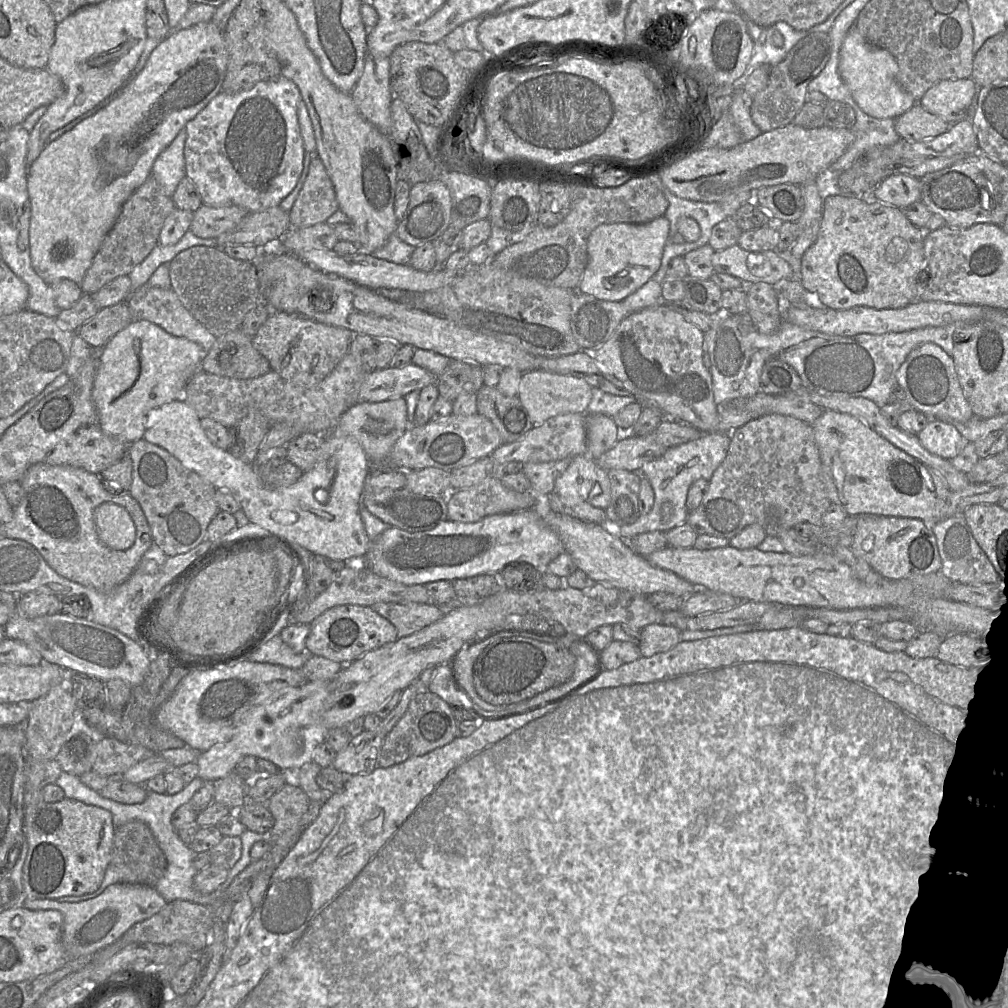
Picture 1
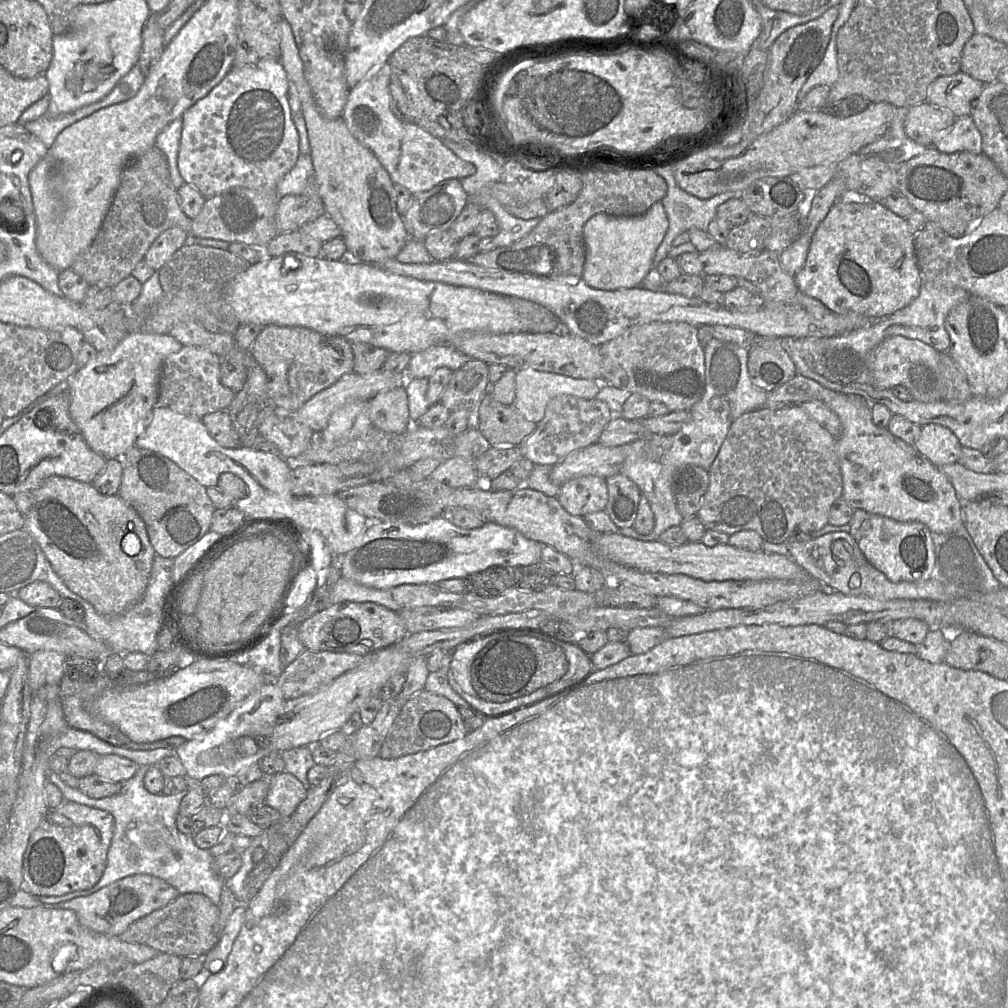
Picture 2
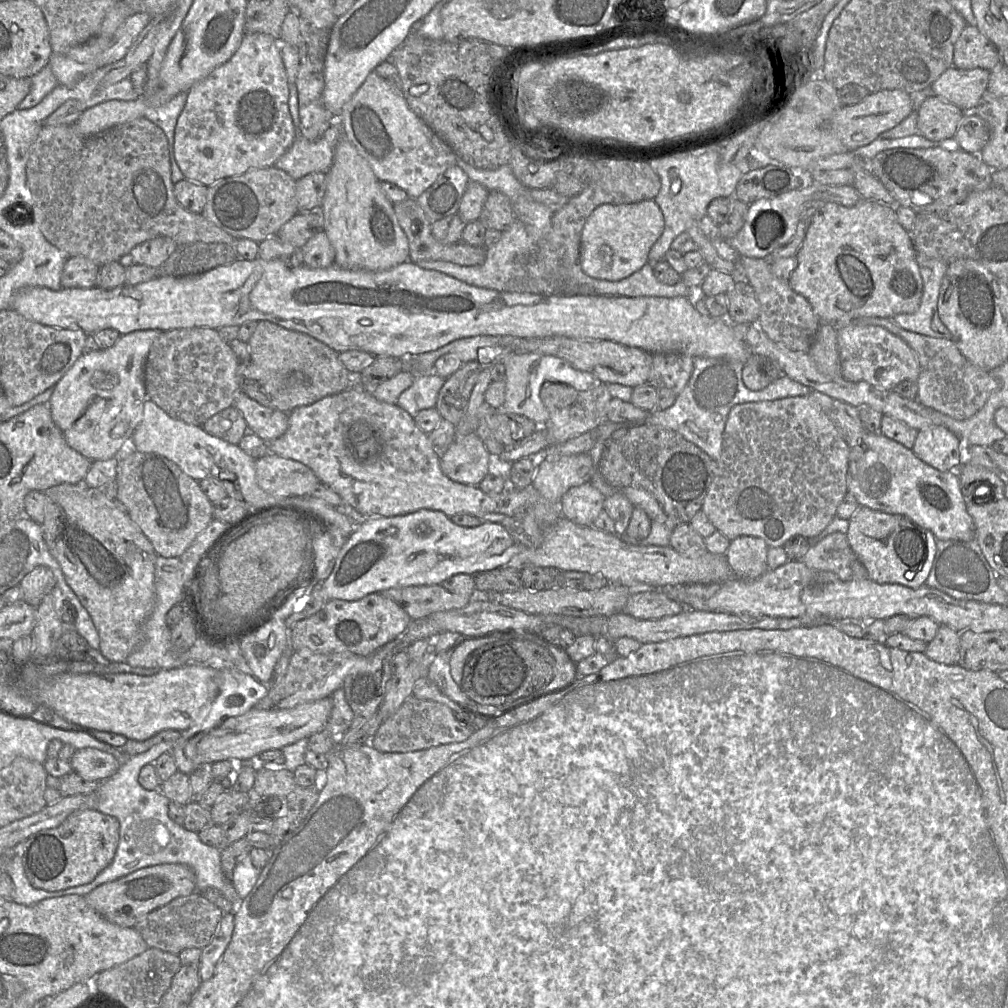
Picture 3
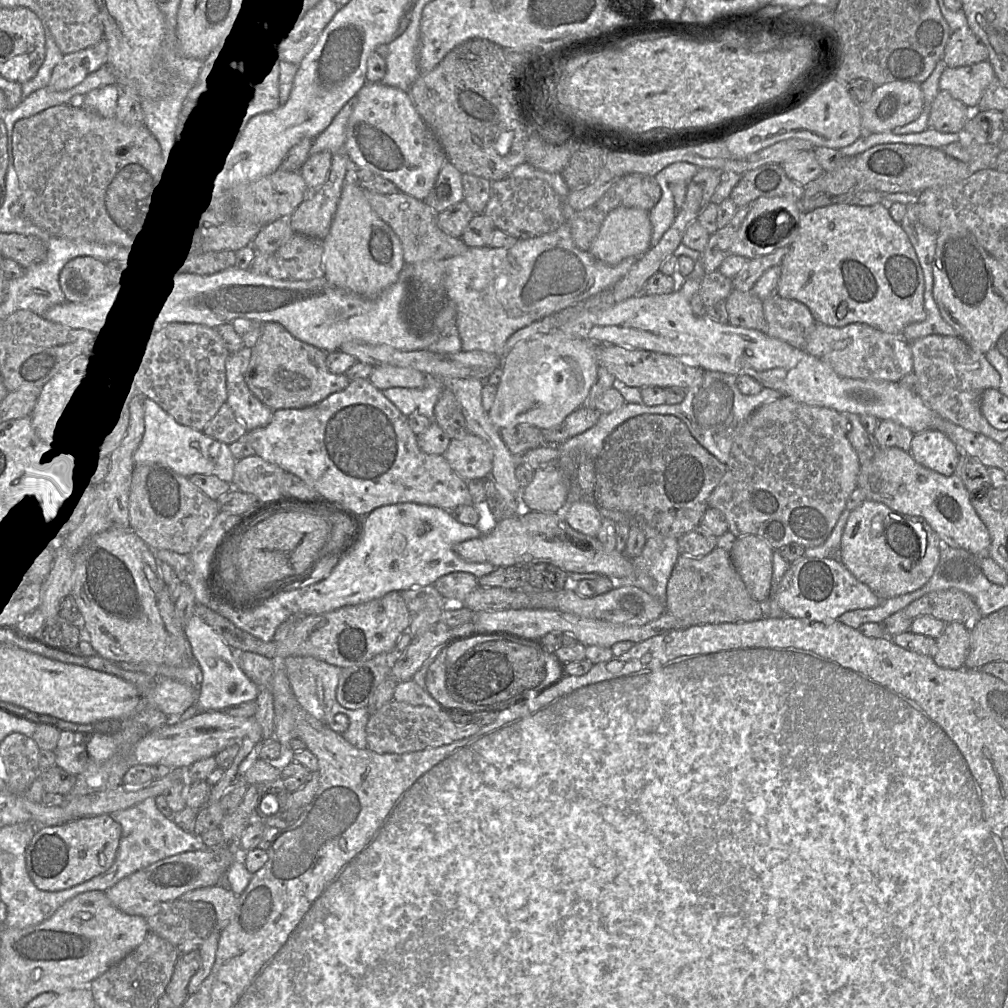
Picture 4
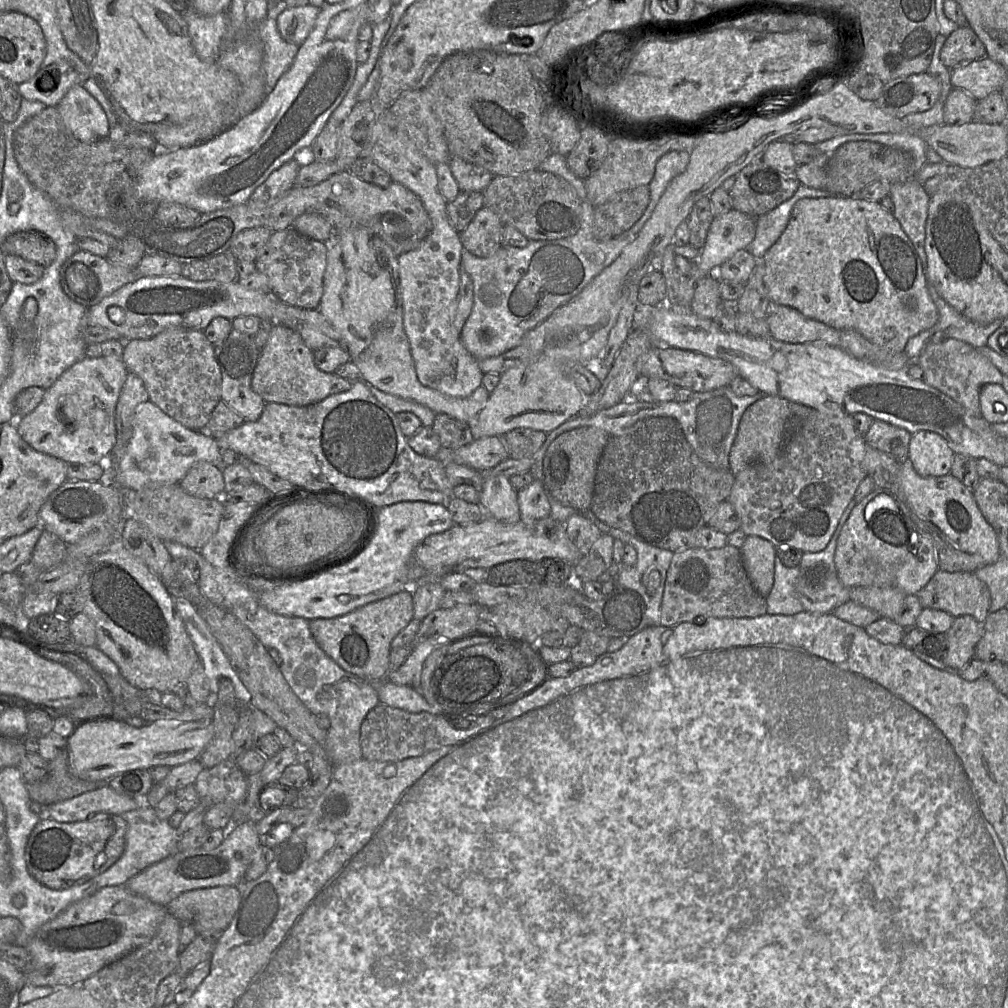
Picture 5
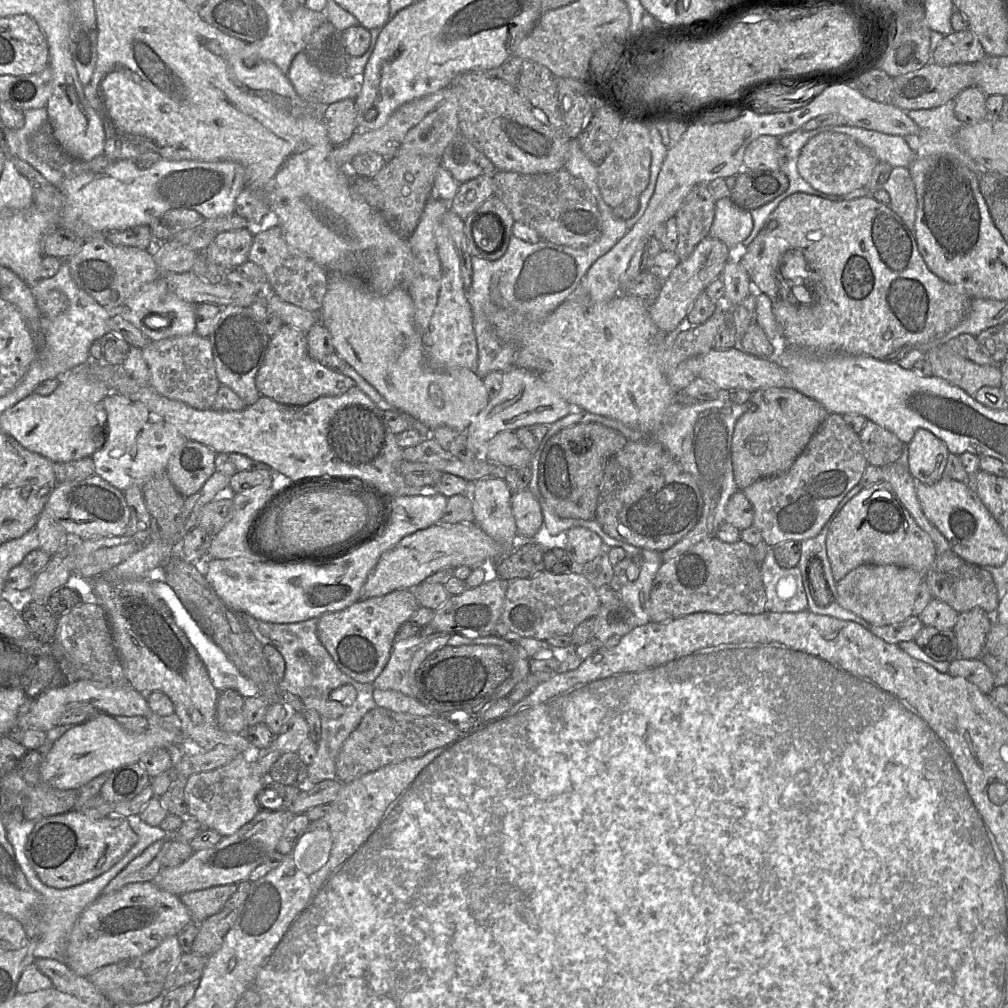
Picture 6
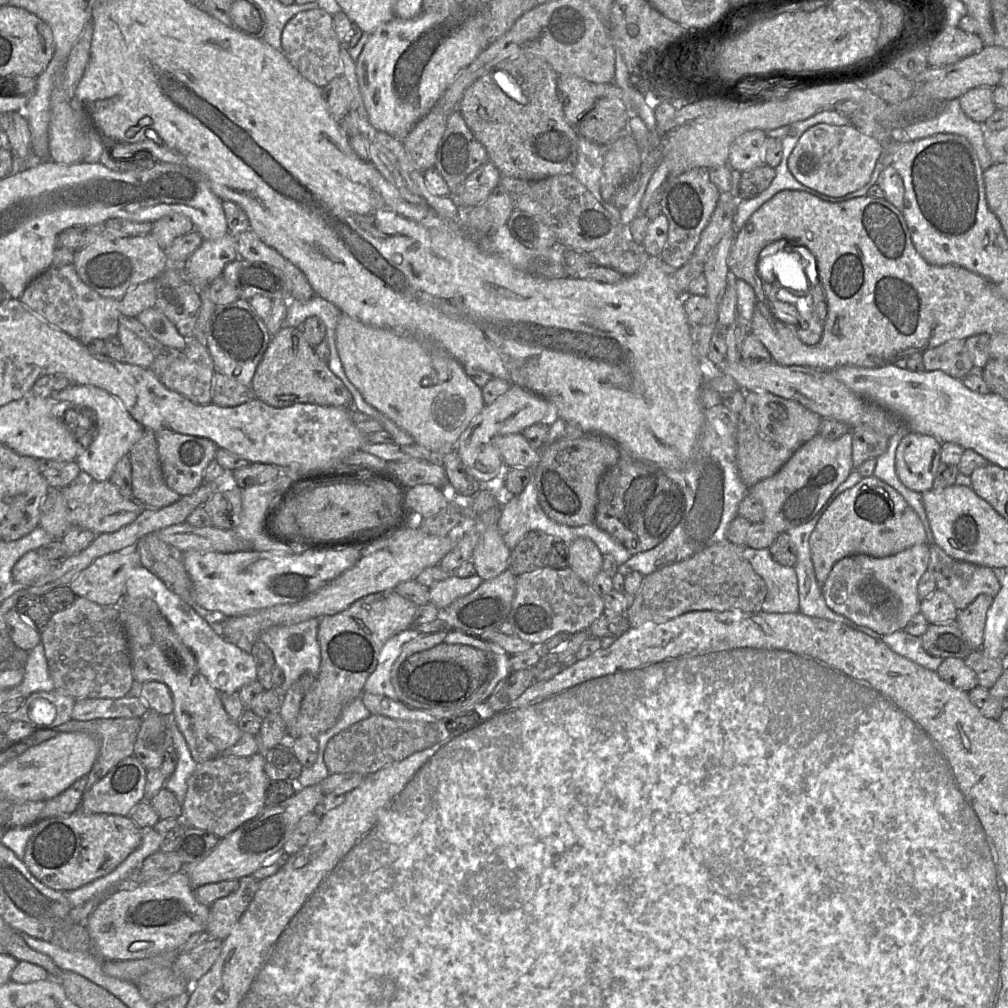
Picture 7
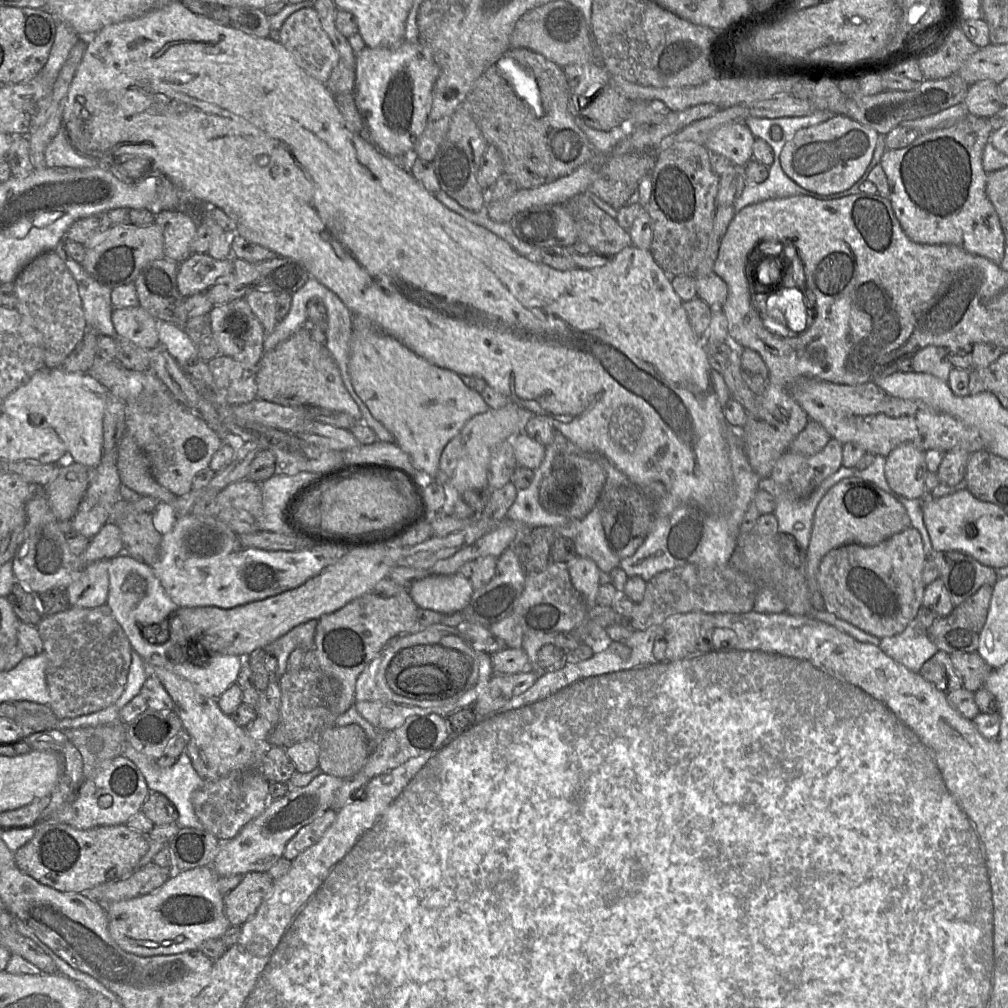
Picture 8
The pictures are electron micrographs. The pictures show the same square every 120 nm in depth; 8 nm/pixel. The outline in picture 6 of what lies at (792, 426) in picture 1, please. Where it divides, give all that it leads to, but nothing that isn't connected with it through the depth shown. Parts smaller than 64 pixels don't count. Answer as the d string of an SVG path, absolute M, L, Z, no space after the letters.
M829 414L793 465L783 474L760 479L741 490L753 507L753 524L767 546L815 538L845 495L857 484L868 466L859 436L850 430L839 414Z

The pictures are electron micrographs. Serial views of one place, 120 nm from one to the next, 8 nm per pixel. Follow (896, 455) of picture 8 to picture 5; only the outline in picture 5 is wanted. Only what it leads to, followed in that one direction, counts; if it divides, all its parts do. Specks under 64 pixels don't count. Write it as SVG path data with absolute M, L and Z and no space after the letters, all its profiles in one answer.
M918 431L911 436L908 459L920 476L950 474L954 455L946 440L935 432Z

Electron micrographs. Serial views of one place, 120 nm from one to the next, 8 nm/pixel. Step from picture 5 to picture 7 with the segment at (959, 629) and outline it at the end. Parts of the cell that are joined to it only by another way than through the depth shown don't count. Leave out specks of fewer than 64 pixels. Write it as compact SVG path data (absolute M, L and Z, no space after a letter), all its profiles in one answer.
M979 595L969 606L959 610L956 621L971 649L980 650L986 624L986 616L993 598Z

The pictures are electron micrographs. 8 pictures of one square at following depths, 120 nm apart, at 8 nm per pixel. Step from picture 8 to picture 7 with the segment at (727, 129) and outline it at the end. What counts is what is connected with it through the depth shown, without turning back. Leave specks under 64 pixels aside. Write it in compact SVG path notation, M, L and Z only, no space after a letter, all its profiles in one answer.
M751 130L738 136L730 146L728 166L742 173L764 165L766 139L762 130Z

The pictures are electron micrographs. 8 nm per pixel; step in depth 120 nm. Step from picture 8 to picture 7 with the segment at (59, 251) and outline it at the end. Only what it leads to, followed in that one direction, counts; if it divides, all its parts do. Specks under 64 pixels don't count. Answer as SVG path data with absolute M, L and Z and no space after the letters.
M72 264L61 266L58 271L73 289L80 310L81 328L77 339L87 346L94 339L116 336L121 318L117 300L103 297L88 287Z

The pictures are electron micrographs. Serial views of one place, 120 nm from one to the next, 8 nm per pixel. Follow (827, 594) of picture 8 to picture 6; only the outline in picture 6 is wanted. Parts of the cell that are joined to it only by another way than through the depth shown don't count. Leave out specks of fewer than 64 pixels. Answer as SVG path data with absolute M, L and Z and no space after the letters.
M861 565L836 583L838 604L871 626L896 624L913 616L915 594L925 574L894 565Z

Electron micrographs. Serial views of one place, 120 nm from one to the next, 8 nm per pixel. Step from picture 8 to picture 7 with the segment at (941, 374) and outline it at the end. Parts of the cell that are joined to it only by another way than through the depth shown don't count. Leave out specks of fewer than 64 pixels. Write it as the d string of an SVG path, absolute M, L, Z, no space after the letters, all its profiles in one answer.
M951 340L922 353L924 371L940 370L962 379L973 370L973 363L965 347L965 340Z

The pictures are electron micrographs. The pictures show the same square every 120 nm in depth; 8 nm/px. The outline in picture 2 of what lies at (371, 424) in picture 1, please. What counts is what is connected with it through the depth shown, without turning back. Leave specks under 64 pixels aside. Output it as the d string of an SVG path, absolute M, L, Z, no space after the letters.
M405 386L382 391L369 400L369 417L373 426L394 434L408 428L409 409Z

